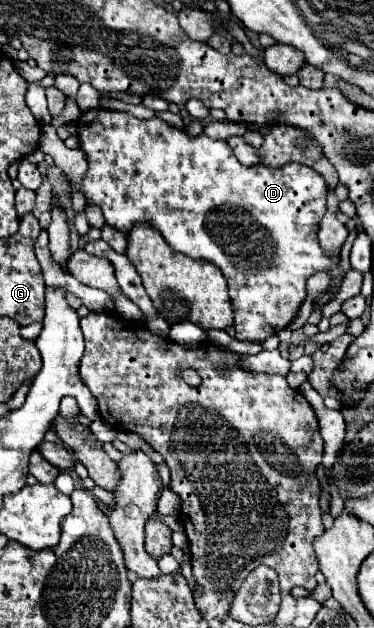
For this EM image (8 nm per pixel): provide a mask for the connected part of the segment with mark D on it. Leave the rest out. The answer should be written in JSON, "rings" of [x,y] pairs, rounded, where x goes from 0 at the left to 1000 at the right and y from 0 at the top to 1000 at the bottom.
{"rings":[[[243,174],[243,177],[227,177],[217,180],[217,186],[206,189],[206,221],[211,221],[211,237],[227,244],[233,250],[233,260],[238,260],[238,269],[233,275],[222,279],[222,285],[211,291],[190,288],[179,279],[168,279],[163,291],[184,298],[184,311],[195,314],[201,301],[233,317],[233,323],[243,326],[265,326],[270,336],[275,336],[275,346],[281,346],[281,355],[302,365],[318,365],[324,371],[345,371],[356,365],[356,358],[366,355],[388,355],[388,358],[409,358],[430,377],[447,384],[447,390],[473,400],[473,403],[489,403],[511,412],[532,412],[532,416],[553,416],[553,419],[570,419],[591,428],[596,441],[607,444],[612,451],[612,473],[618,473],[618,486],[623,486],[623,498],[628,498],[628,527],[634,527],[634,540],[639,543],[709,543],[714,537],[746,530],[751,524],[773,521],[773,514],[789,508],[805,482],[816,479],[821,473],[821,444],[848,435],[848,432],[874,432],[885,438],[885,454],[901,454],[901,462],[890,465],[888,475],[896,473],[920,438],[906,425],[909,409],[874,409],[864,403],[864,396],[853,393],[853,384],[848,384],[848,365],[853,365],[853,352],[874,333],[874,291],[864,285],[858,275],[848,275],[842,269],[821,266],[821,263],[805,263],[805,260],[767,260],[757,266],[709,266],[709,263],[676,263],[676,266],[655,266],[639,260],[639,253],[623,247],[618,234],[607,231],[607,225],[575,225],[575,221],[559,221],[548,212],[537,212],[532,218],[511,218],[500,215],[495,209],[473,205],[473,202],[457,202],[452,196],[441,196],[436,189],[425,186],[409,186],[409,189],[366,189],[345,180],[329,180],[329,177],[291,177],[291,174]]]}

